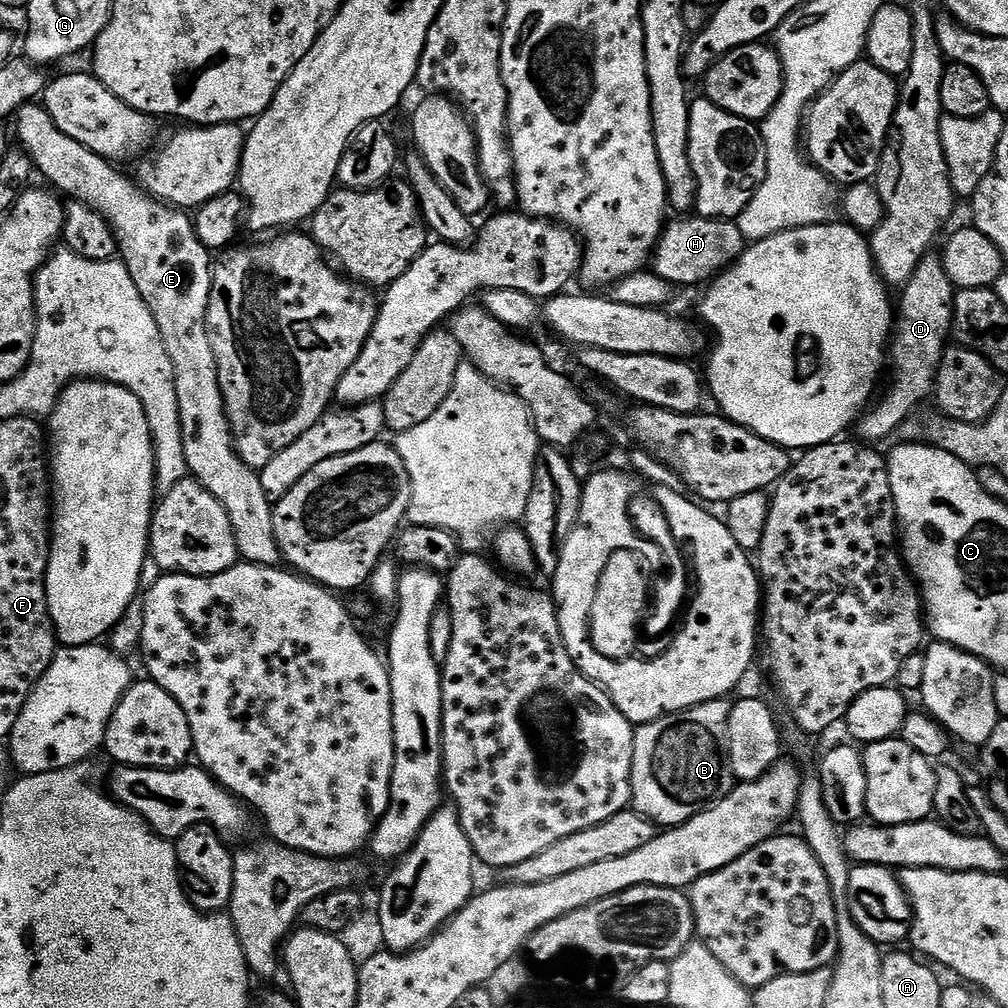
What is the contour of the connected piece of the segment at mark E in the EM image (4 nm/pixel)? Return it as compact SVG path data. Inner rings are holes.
M39 103L23 104L15 113L16 132L20 135L19 147L32 157L35 171L40 172L53 184L57 193L65 192L75 203L85 204L93 208L106 221L116 235L116 247L119 259L128 267L130 278L134 278L134 286L138 286L138 294L150 306L150 314L154 314L154 322L158 322L158 330L162 334L162 342L166 346L166 354L170 354L170 362L174 370L174 386L178 390L178 410L180 424L184 427L184 449L188 471L201 486L226 510L230 518L230 526L234 530L237 553L247 563L276 566L281 563L280 547L274 534L272 521L273 501L269 500L266 490L262 490L260 473L248 465L237 452L228 421L228 412L224 408L224 395L218 382L218 366L214 358L214 346L210 346L208 337L208 303L212 289L212 270L214 260L210 249L198 238L193 217L187 211L161 204L159 200L148 195L139 183L127 180L119 172L115 163L99 156L94 150L82 146L82 142L74 142L50 118L48 109Z

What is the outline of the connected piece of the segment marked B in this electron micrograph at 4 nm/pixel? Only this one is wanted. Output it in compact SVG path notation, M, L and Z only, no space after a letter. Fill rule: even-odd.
M727 699L711 700L684 712L671 712L669 716L639 725L635 729L634 738L631 807L653 824L670 829L677 824L685 824L699 812L705 812L712 804L722 802L722 798L726 798L726 794L730 794L737 783L728 749L728 723L731 713L732 704Z

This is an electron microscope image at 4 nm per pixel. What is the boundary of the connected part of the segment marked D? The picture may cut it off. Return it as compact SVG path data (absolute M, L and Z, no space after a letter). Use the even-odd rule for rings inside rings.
M929 254L925 256L924 261L918 266L918 270L914 272L907 284L903 285L900 296L900 304L898 300L898 311L894 316L894 335L890 340L890 372L892 368L892 388L888 388L884 392L884 397L877 399L863 413L862 419L859 421L860 428L859 439L864 442L876 442L872 440L884 440L887 436L895 437L899 433L903 424L913 419L917 415L916 407L923 402L924 399L933 395L936 386L936 375L940 369L940 363L944 357L946 349L950 344L952 336L952 311L954 310L954 302L956 301L957 289L950 282L950 278L944 269L943 259L937 258L935 255Z

